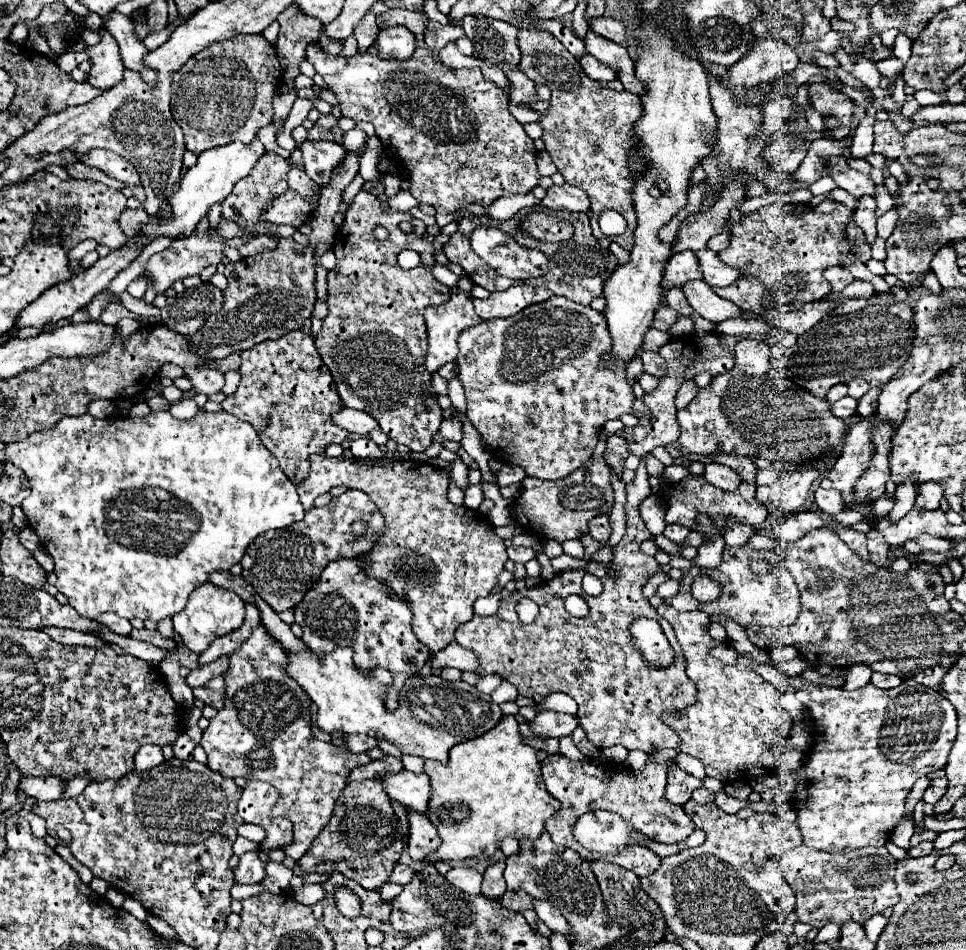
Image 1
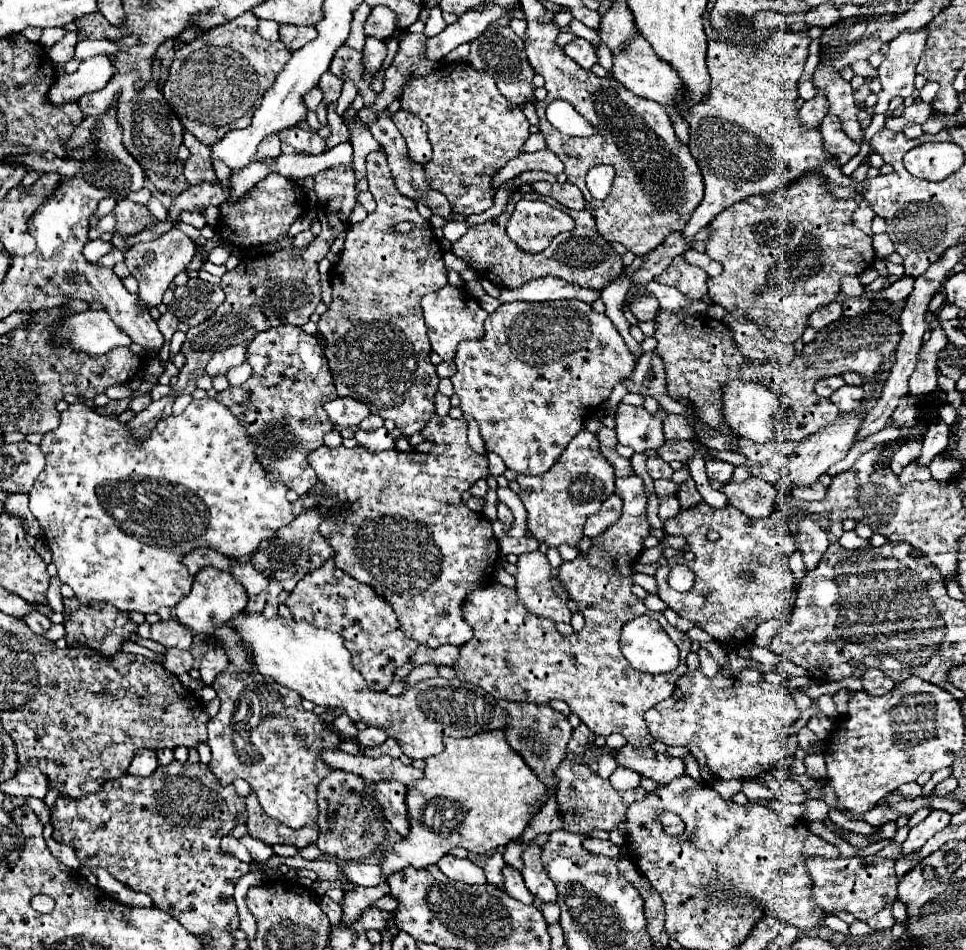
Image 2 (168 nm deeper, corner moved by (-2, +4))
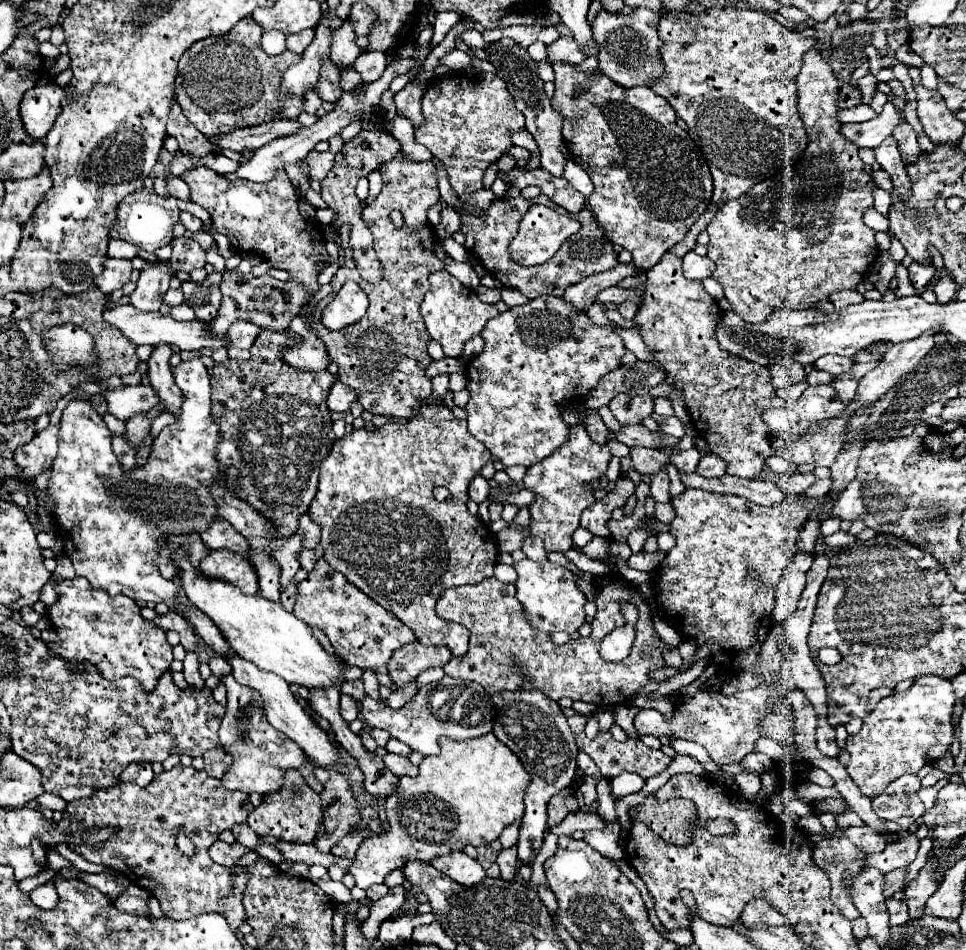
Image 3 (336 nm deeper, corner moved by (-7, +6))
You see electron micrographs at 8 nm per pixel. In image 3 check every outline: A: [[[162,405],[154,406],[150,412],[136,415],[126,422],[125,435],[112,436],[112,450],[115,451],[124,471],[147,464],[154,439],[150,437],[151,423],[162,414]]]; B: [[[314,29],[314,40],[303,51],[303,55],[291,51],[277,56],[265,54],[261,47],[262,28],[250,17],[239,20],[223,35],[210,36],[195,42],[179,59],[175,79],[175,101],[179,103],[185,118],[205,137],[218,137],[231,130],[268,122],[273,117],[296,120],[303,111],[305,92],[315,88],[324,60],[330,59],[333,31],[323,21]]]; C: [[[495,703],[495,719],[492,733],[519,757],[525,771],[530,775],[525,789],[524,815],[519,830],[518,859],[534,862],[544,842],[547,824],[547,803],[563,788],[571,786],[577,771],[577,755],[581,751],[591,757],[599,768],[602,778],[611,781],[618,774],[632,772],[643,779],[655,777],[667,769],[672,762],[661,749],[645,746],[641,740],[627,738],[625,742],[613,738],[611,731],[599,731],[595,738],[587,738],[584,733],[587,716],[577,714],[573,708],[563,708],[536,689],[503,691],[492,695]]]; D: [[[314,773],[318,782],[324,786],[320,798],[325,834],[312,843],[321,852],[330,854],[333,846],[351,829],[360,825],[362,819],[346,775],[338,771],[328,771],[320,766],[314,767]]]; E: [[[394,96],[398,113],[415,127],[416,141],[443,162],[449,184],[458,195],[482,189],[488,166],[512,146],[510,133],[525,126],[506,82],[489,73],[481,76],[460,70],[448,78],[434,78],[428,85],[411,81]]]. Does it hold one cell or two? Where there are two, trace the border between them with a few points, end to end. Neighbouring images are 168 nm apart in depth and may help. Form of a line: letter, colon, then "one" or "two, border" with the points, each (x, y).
A: two, border (125, 434), (135, 451), (136, 466)
B: two, border (302, 55), (281, 76), (279, 87), (280, 108), (274, 117)
C: two, border (562, 710), (562, 714), (573, 733), (579, 750)
D: one
E: two, border (428, 85), (421, 99), (423, 122), (415, 127)

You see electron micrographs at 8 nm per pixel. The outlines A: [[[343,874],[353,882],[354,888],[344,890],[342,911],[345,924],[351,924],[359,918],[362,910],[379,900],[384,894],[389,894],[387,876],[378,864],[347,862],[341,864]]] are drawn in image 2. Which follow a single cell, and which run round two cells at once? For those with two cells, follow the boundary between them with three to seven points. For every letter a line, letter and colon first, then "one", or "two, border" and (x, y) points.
A: two, border (386, 883), (382, 882), (374, 886), (354, 884)

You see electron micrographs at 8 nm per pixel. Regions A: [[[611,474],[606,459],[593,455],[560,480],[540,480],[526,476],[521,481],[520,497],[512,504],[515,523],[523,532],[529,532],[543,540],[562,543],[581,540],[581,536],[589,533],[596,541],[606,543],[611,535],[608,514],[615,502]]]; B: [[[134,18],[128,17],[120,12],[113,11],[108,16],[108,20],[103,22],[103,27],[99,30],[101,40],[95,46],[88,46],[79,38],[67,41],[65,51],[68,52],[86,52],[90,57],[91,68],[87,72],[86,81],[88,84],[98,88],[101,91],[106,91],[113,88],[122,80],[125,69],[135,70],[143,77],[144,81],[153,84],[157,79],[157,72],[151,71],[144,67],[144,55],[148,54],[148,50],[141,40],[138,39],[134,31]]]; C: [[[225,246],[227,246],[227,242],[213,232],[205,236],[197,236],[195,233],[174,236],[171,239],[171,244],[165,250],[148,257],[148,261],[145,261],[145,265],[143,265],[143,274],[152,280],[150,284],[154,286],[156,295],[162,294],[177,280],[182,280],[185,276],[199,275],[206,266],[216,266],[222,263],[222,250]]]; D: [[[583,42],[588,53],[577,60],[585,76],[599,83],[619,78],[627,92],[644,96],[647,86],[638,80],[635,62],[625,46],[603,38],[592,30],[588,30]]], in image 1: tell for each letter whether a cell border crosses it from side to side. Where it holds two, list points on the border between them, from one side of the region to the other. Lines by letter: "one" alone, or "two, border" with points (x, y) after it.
A: two, border (607, 514), (600, 513), (593, 517), (587, 523), (589, 532)
B: two, border (102, 27), (112, 36), (116, 43), (119, 56), (125, 68)
C: one
D: two, border (587, 54), (590, 53), (600, 62), (605, 63), (618, 77)

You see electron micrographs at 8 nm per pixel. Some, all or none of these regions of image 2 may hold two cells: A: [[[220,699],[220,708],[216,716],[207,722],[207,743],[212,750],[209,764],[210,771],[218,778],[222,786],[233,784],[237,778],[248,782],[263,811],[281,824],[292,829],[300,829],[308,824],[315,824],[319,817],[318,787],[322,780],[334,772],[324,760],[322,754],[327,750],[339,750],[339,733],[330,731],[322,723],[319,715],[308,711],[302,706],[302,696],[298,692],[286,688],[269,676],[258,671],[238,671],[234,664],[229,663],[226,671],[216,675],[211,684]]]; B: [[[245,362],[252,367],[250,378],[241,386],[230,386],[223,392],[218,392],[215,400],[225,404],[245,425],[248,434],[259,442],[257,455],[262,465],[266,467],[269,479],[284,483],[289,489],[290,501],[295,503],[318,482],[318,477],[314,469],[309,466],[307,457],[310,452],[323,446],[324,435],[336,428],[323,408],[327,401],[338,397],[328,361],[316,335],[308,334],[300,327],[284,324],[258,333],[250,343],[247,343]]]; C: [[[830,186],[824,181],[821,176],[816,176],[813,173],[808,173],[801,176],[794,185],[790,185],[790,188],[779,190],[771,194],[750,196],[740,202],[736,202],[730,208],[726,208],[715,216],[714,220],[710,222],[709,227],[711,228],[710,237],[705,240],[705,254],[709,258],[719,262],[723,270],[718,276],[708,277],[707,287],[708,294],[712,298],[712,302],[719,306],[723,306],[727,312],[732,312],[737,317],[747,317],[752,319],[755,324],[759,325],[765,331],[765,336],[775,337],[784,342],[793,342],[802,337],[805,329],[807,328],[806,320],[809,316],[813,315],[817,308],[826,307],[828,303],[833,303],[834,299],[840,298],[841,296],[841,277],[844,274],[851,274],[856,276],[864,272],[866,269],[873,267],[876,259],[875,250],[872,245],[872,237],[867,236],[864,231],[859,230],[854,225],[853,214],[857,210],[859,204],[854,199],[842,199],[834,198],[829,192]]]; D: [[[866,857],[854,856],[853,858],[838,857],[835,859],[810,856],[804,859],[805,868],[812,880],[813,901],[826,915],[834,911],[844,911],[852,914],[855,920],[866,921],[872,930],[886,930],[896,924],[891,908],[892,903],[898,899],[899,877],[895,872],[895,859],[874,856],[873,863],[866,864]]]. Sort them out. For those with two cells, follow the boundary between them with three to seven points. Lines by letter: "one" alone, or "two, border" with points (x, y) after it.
A: one
B: one
C: one
D: two, border (891, 903), (886, 903), (876, 913), (864, 920)

